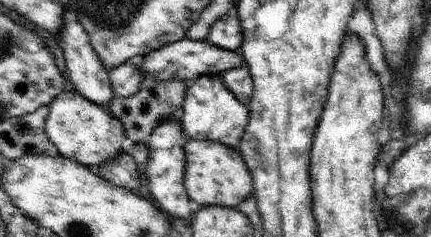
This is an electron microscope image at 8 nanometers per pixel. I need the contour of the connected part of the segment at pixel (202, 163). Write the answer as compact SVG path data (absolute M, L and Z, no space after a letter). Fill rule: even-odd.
M187 139L184 145L184 187L191 200L202 206L220 206L238 209L238 205L252 193L252 177L238 150L213 141Z

